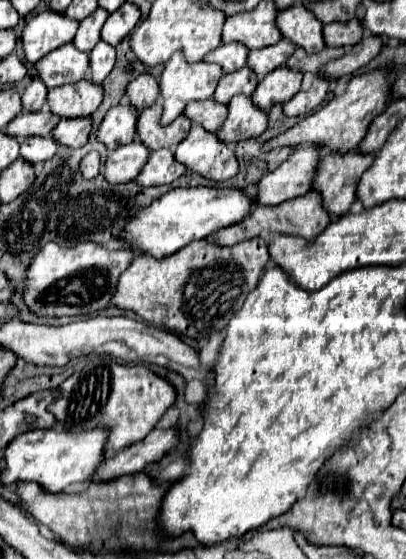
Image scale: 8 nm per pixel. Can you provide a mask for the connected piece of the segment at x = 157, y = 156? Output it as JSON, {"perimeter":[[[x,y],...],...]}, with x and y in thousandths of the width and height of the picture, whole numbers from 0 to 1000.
{"perimeter":[[[389,267],[389,270],[374,270],[365,292],[355,295],[355,302],[335,320],[345,331],[360,331],[360,335],[414,331],[438,317],[448,317],[458,306],[463,306],[458,295],[443,295],[429,284],[424,267]]]}

